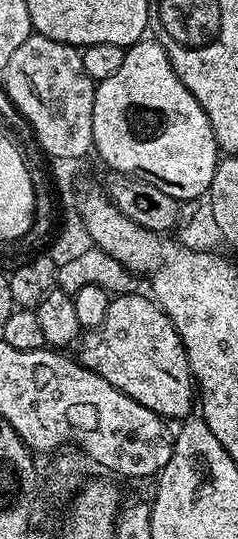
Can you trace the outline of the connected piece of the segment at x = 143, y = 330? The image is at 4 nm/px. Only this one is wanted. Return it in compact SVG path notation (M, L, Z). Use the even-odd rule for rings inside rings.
M140 292L113 295L106 310L106 318L102 318L96 328L87 329L79 337L79 346L80 349L74 352L74 356L83 368L94 370L99 376L106 378L110 386L122 390L122 394L134 398L134 402L142 402L146 410L154 410L154 414L169 422L180 422L193 415L194 381L188 365L188 355L186 350L180 347L180 336L172 325L172 319L160 309L151 295Z

